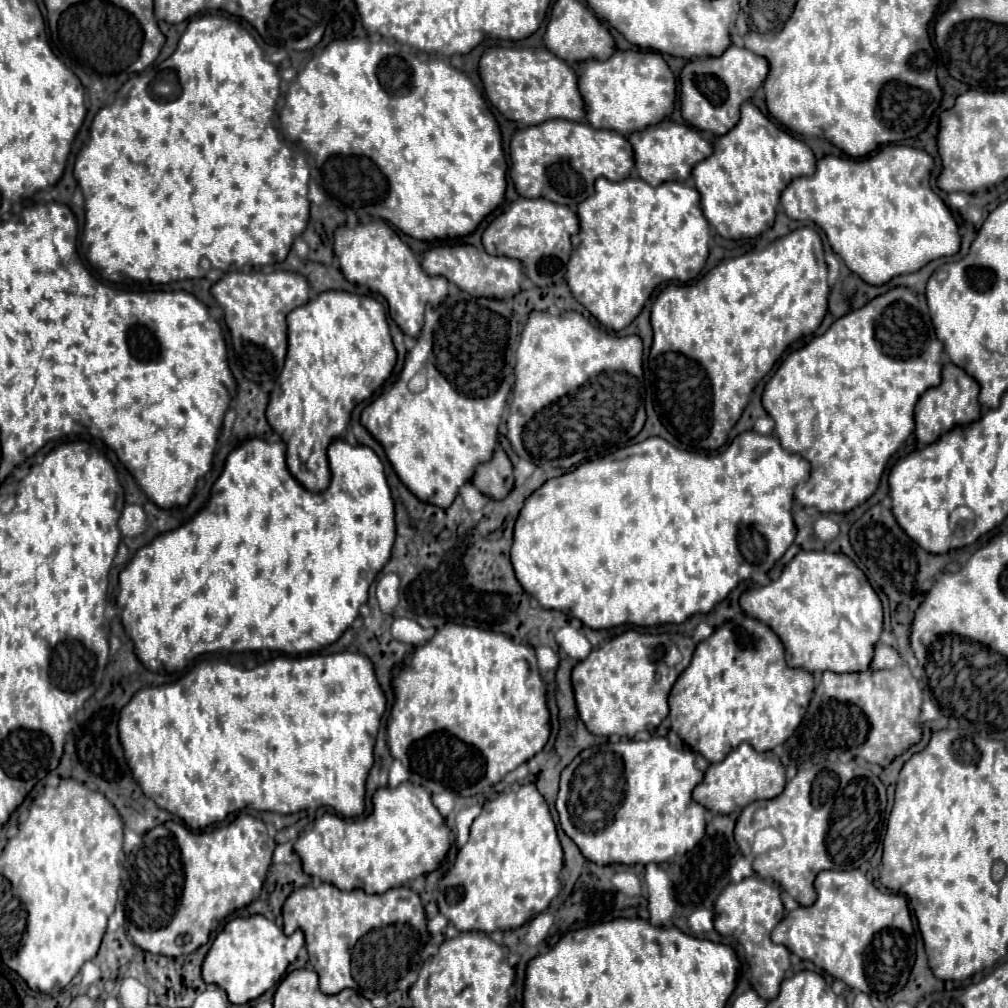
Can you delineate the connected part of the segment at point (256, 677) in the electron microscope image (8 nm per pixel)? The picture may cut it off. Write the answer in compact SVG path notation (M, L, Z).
M357 652L311 654L311 656L299 656L299 658L279 656L253 670L231 666L221 660L203 660L173 684L139 690L131 698L131 702L121 710L119 736L121 736L127 764L135 780L139 782L143 794L151 798L159 808L165 808L167 812L179 816L187 826L195 830L203 830L215 822L223 822L229 814L241 812L245 808L261 810L261 812L277 812L277 814L295 814L307 808L331 806L337 814L353 818L365 812L365 782L373 766L375 736L379 732L379 724L381 724L381 716L385 714L385 708L387 708L387 700L377 682L373 664L367 656L361 656Z

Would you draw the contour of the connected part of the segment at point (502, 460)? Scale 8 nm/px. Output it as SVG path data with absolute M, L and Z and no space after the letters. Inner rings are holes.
M501 446L495 448L491 462L485 462L477 468L471 482L479 492L493 500L503 500L509 496L509 492L515 488L515 476L513 464Z

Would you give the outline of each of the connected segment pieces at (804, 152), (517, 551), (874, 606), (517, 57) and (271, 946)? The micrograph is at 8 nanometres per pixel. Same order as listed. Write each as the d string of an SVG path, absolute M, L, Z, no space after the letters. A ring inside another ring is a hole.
M755 104L741 106L739 124L715 142L715 152L693 168L707 222L727 240L757 238L773 226L781 192L797 176L813 176L817 158L813 150L773 124Z
M757 432L739 434L725 450L717 454L693 454L675 448L667 440L657 436L647 438L645 442L627 446L617 450L613 456L605 456L601 460L579 464L573 472L567 472L559 478L547 480L539 490L535 490L527 500L515 524L511 562L515 568L517 562L517 578L523 580L523 588L527 594L535 596L535 600L549 610L559 610L567 616L579 618L585 626L593 630L605 630L621 624L635 626L661 626L661 624L681 624L693 614L709 614L719 602L727 598L727 594L743 580L751 580L753 570L767 574L775 562L787 552L797 534L797 524L791 514L791 506L795 502L795 488L805 482L811 474L809 462L797 454L789 454L781 448L775 436L761 436Z
M799 552L781 578L745 592L741 608L771 626L787 650L787 664L807 672L865 672L883 632L883 606L865 572L845 554Z
M489 48L481 58L479 74L491 104L523 128L553 118L585 122L587 110L579 94L577 72L547 48Z
M265 916L233 918L217 934L209 954L203 962L203 980L217 984L229 996L231 1004L247 1004L271 990L287 972L289 964L297 960L299 950L305 946L305 936L297 930L293 936L285 936L275 922Z

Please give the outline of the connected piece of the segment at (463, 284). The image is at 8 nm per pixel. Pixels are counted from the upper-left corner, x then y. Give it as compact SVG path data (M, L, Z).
M467 244L431 248L429 252L423 254L421 264L429 276L445 276L449 282L457 284L463 292L491 300L505 300L517 296L521 292L521 282L527 278L519 260L505 256L491 256L483 248Z

